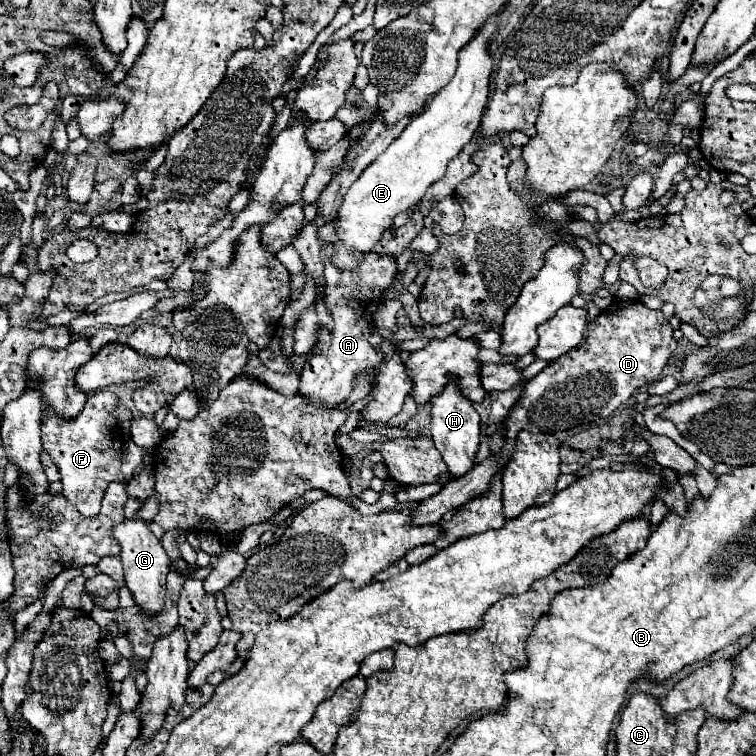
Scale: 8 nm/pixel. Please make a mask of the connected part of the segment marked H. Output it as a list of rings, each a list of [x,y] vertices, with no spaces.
[[[451,381],[443,389],[443,393],[431,399],[431,439],[439,449],[439,453],[443,455],[443,461],[447,463],[447,471],[453,479],[463,477],[473,469],[475,455],[481,443],[481,419],[473,409],[471,401],[459,393],[455,381]]]

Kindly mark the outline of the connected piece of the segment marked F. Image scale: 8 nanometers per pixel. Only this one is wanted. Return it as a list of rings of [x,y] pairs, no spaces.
[[[101,389],[87,397],[85,409],[79,413],[77,419],[65,421],[53,413],[45,413],[45,419],[41,423],[43,451],[59,467],[63,483],[61,493],[83,517],[97,517],[107,485],[113,481],[123,481],[123,437],[121,433],[115,433],[117,421],[111,415],[115,407],[117,395],[113,395],[107,389]]]

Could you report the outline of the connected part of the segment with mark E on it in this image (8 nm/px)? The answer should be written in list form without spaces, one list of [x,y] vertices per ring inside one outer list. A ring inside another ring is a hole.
[[[499,13],[493,15],[485,27],[475,35],[475,39],[461,49],[459,53],[459,69],[455,73],[455,77],[433,97],[433,101],[425,107],[425,111],[417,117],[411,119],[411,123],[405,127],[405,131],[387,147],[387,151],[383,155],[379,155],[363,173],[361,177],[349,187],[341,207],[339,207],[339,213],[337,213],[337,221],[335,221],[335,233],[339,237],[337,243],[333,243],[335,247],[335,253],[331,257],[331,263],[341,269],[341,271],[353,271],[359,267],[359,261],[355,259],[355,253],[361,253],[361,255],[367,255],[373,251],[373,247],[379,243],[379,239],[383,237],[383,233],[387,229],[393,227],[393,219],[415,207],[423,197],[425,197],[425,191],[429,189],[429,185],[437,179],[441,179],[445,175],[445,169],[447,169],[447,163],[459,155],[459,151],[473,139],[473,135],[477,133],[479,129],[479,121],[481,121],[481,115],[485,111],[485,105],[487,105],[487,95],[489,95],[489,77],[491,77],[491,71],[493,71],[493,55],[489,53],[489,41],[493,39],[495,31],[497,31],[497,19],[499,19]]]

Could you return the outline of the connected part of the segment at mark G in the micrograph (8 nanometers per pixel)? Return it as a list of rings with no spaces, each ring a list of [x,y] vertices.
[[[127,519],[113,529],[115,539],[121,545],[121,563],[125,571],[125,585],[131,591],[135,605],[141,609],[145,617],[157,617],[163,611],[165,603],[165,577],[169,573],[169,557],[161,545],[161,541],[149,531],[147,521]]]

